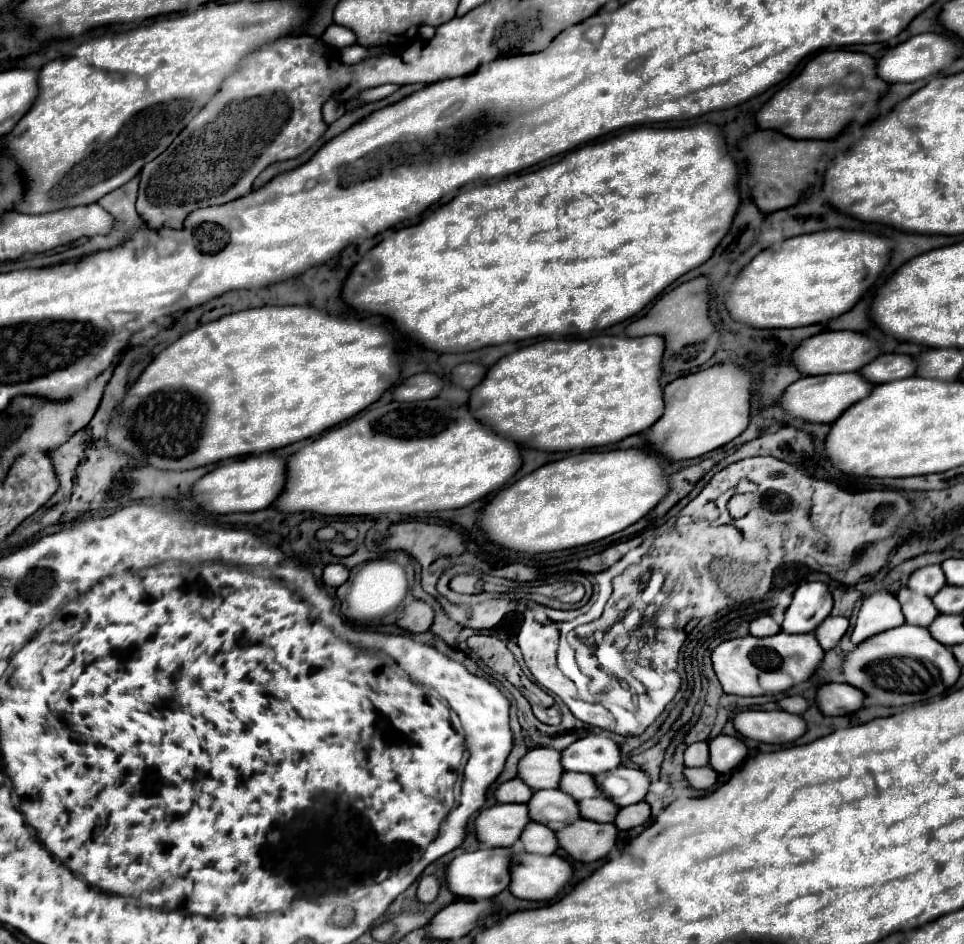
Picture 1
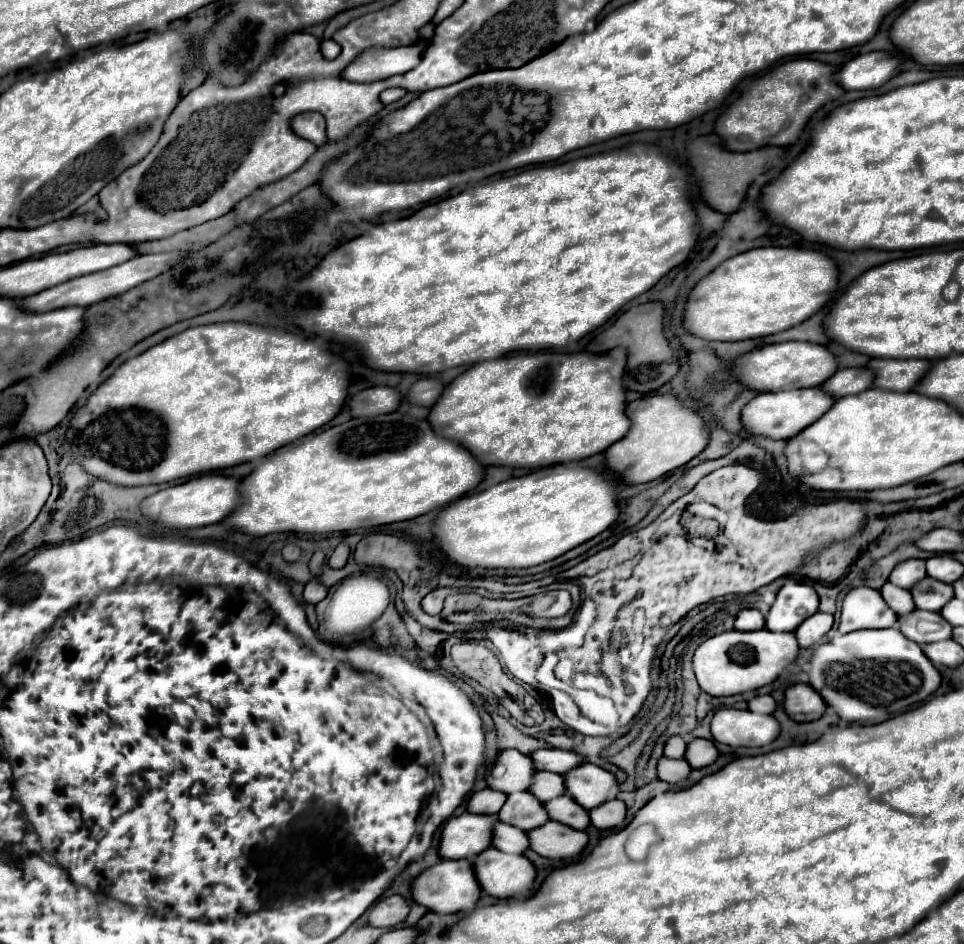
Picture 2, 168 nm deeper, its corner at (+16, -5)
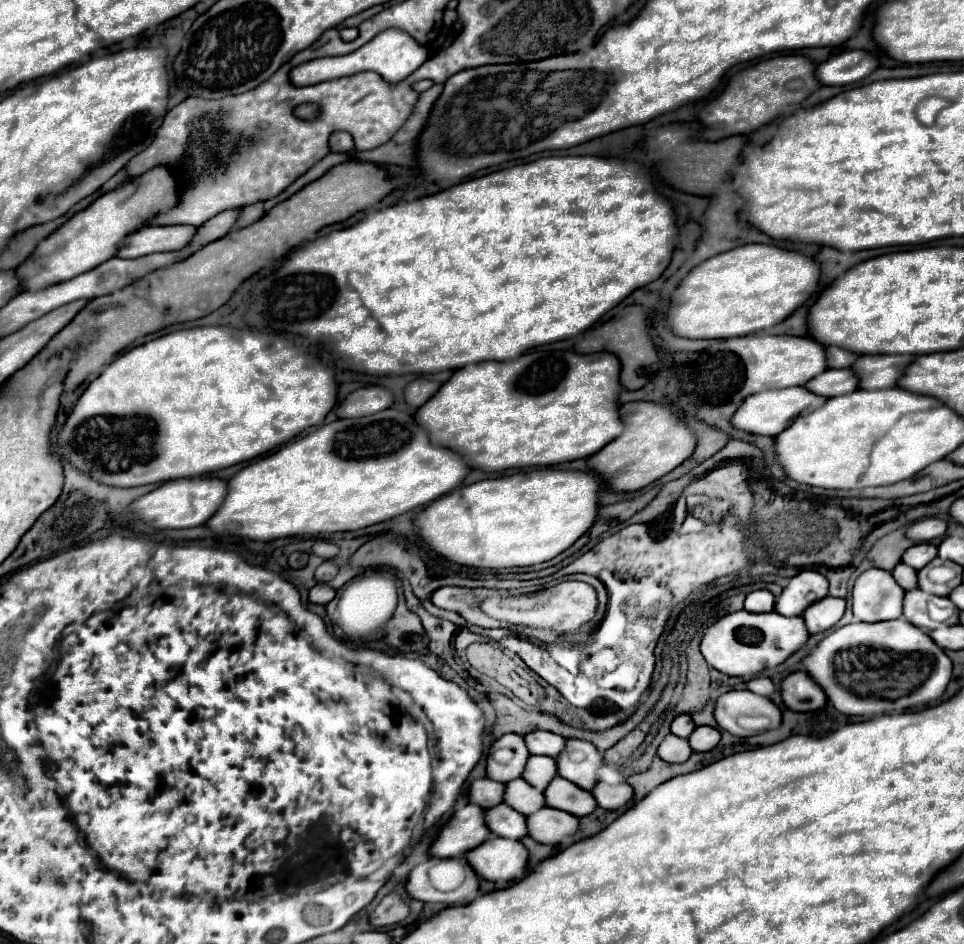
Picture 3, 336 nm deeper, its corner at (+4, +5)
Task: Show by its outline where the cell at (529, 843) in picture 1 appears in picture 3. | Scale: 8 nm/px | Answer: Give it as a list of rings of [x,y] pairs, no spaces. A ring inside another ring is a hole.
[[[498,804],[496,808],[486,810],[486,820],[488,828],[492,828],[492,834],[496,836],[510,840],[522,840],[524,836],[528,836],[526,816],[522,816],[508,804]]]

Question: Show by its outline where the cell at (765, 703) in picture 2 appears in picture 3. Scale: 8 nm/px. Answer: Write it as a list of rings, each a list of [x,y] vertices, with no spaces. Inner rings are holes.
[[[752,678],[752,680],[748,682],[748,690],[752,690],[754,694],[760,694],[760,696],[770,698],[776,688],[774,688],[774,684],[772,684],[770,678]]]

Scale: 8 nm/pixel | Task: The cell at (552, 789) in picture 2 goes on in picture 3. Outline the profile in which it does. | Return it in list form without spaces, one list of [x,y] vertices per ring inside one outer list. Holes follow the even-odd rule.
[[[530,756],[528,758],[528,770],[524,770],[524,780],[528,780],[532,786],[544,790],[558,774],[556,760],[550,756]]]

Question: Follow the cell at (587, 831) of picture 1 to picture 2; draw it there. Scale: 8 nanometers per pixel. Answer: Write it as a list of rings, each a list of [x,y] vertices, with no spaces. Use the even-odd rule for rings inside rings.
[[[550,820],[548,824],[536,830],[530,830],[528,840],[530,840],[530,848],[536,854],[564,862],[574,862],[582,854],[584,846],[588,844],[586,832],[572,830],[570,826],[564,826],[554,820]]]

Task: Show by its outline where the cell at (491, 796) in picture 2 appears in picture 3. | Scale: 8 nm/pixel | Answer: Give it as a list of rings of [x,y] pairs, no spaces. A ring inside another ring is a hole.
[[[490,778],[472,780],[468,798],[470,798],[470,802],[488,810],[488,808],[494,808],[496,804],[504,802],[504,790],[506,790],[506,784],[490,780]]]

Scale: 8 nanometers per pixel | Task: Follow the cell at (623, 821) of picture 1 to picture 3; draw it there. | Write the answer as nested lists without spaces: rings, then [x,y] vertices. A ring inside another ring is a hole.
[[[598,782],[596,788],[592,790],[592,796],[596,798],[600,808],[604,808],[604,810],[618,810],[618,808],[624,808],[632,800],[634,790],[632,790],[630,784],[610,786],[606,782]]]

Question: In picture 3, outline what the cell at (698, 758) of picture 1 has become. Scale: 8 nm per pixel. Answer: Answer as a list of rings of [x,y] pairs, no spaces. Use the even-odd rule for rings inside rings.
[[[678,716],[672,722],[672,734],[674,736],[680,736],[684,740],[688,740],[688,736],[694,732],[694,728],[696,728],[696,724],[692,722],[690,716]]]

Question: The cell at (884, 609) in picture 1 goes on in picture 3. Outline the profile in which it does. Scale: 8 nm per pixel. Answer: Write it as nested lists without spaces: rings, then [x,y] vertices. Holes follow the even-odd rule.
[[[870,568],[862,572],[852,590],[854,616],[860,622],[896,620],[902,616],[904,590],[896,584],[890,572]]]

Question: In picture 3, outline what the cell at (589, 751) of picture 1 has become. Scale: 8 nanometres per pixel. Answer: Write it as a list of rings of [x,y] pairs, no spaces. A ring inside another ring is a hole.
[[[544,730],[530,732],[528,736],[524,736],[524,740],[526,740],[530,754],[542,754],[542,756],[550,756],[550,758],[558,758],[566,746],[564,738],[560,738],[558,734],[552,734],[552,732],[544,732]]]

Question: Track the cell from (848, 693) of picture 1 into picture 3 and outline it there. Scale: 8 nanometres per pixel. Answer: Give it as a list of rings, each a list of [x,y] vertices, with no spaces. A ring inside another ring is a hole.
[[[794,672],[782,680],[782,700],[794,712],[812,712],[820,710],[828,698],[808,672]]]

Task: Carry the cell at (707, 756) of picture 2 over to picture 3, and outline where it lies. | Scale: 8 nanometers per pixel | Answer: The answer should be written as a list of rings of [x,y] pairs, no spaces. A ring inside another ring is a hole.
[[[698,726],[692,736],[688,738],[694,752],[710,752],[720,742],[720,732],[712,726]]]

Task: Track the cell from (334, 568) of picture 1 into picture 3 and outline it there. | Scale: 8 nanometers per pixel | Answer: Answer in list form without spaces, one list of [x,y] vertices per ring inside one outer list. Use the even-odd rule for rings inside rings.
[[[316,584],[314,588],[310,588],[310,602],[328,604],[334,596],[336,596],[336,590],[328,584]]]

